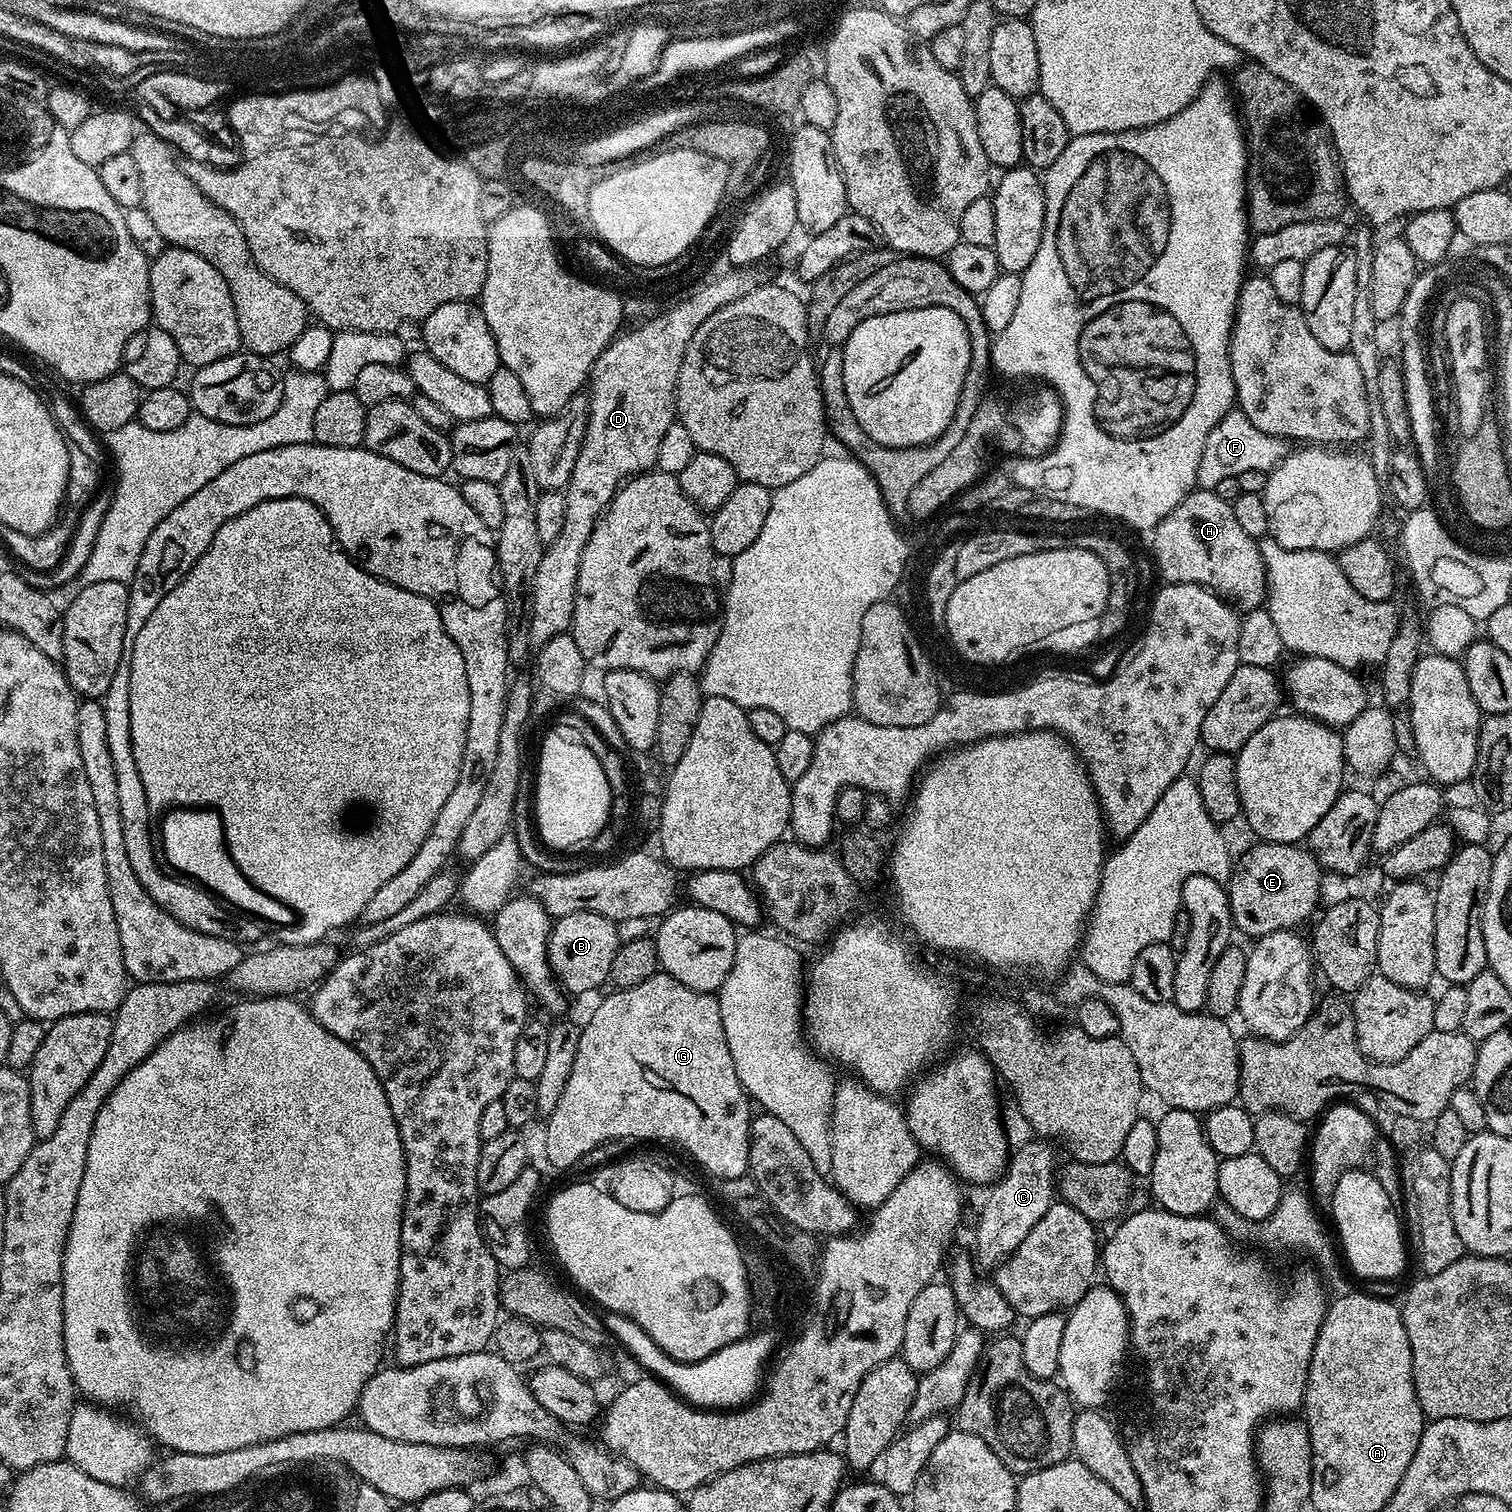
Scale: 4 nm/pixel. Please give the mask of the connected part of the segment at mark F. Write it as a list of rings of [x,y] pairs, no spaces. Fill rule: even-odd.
[[[1239,410],[1227,412],[1223,420],[1219,420],[1210,430],[1206,438],[1206,446],[1202,450],[1202,462],[1198,462],[1197,485],[1204,490],[1214,490],[1218,482],[1226,478],[1234,478],[1246,474],[1246,470],[1262,470],[1269,473],[1286,455],[1285,441],[1277,436],[1262,434],[1250,418]]]

